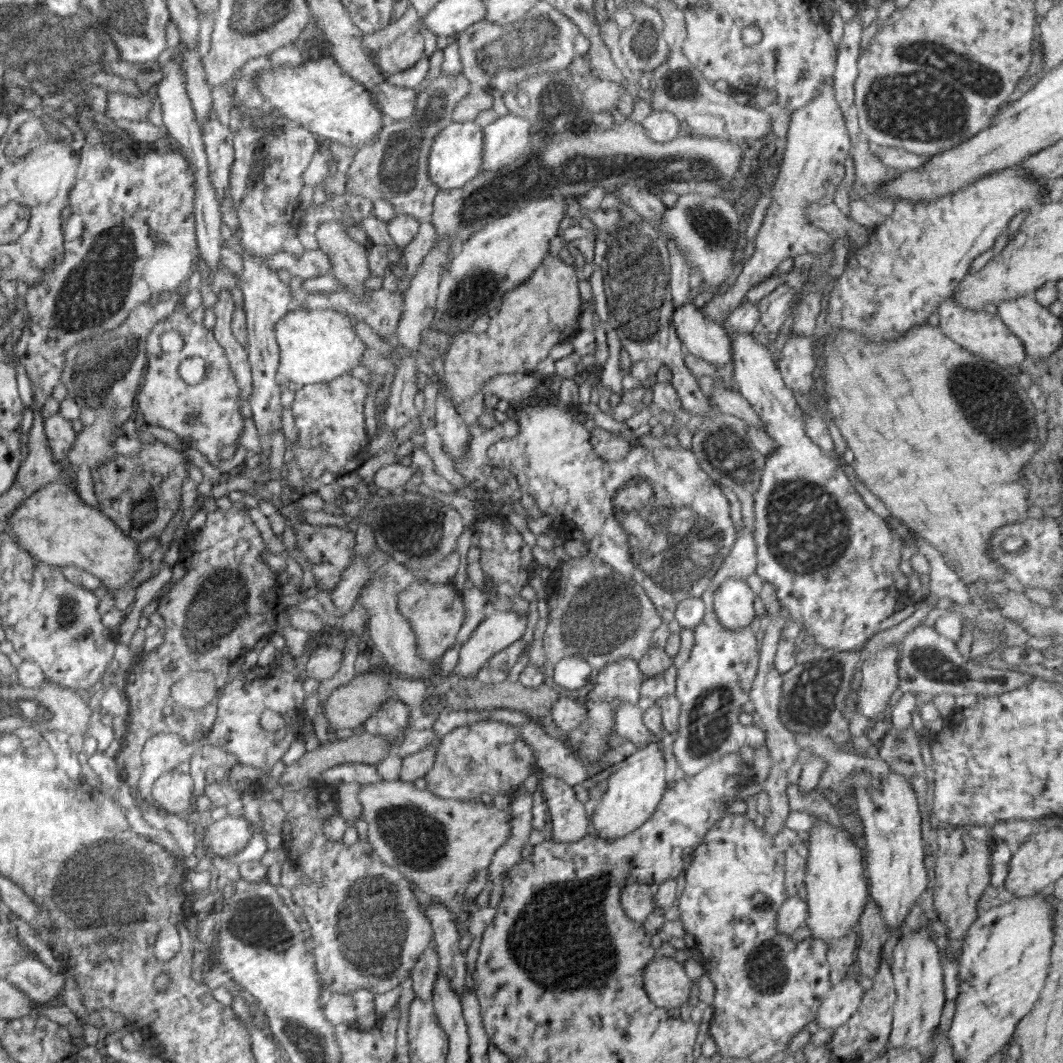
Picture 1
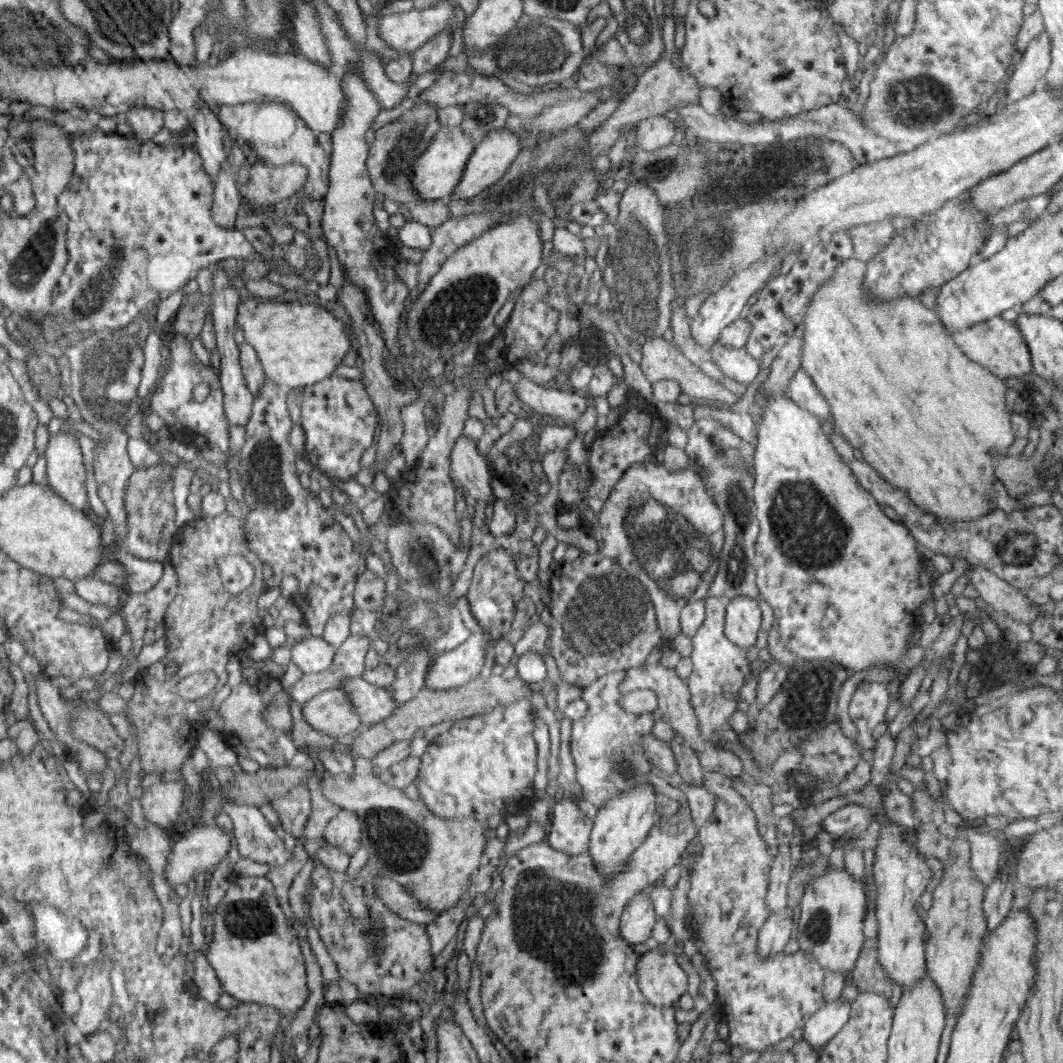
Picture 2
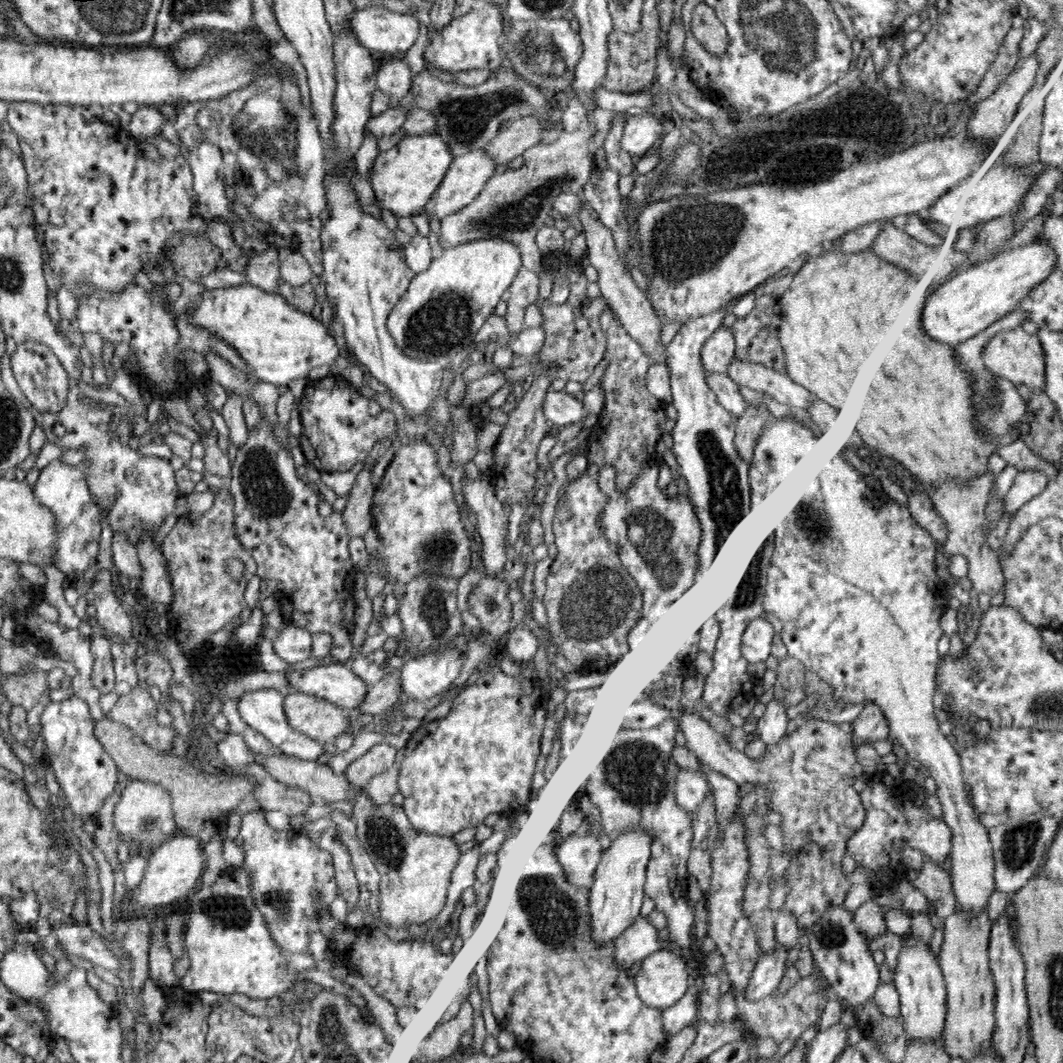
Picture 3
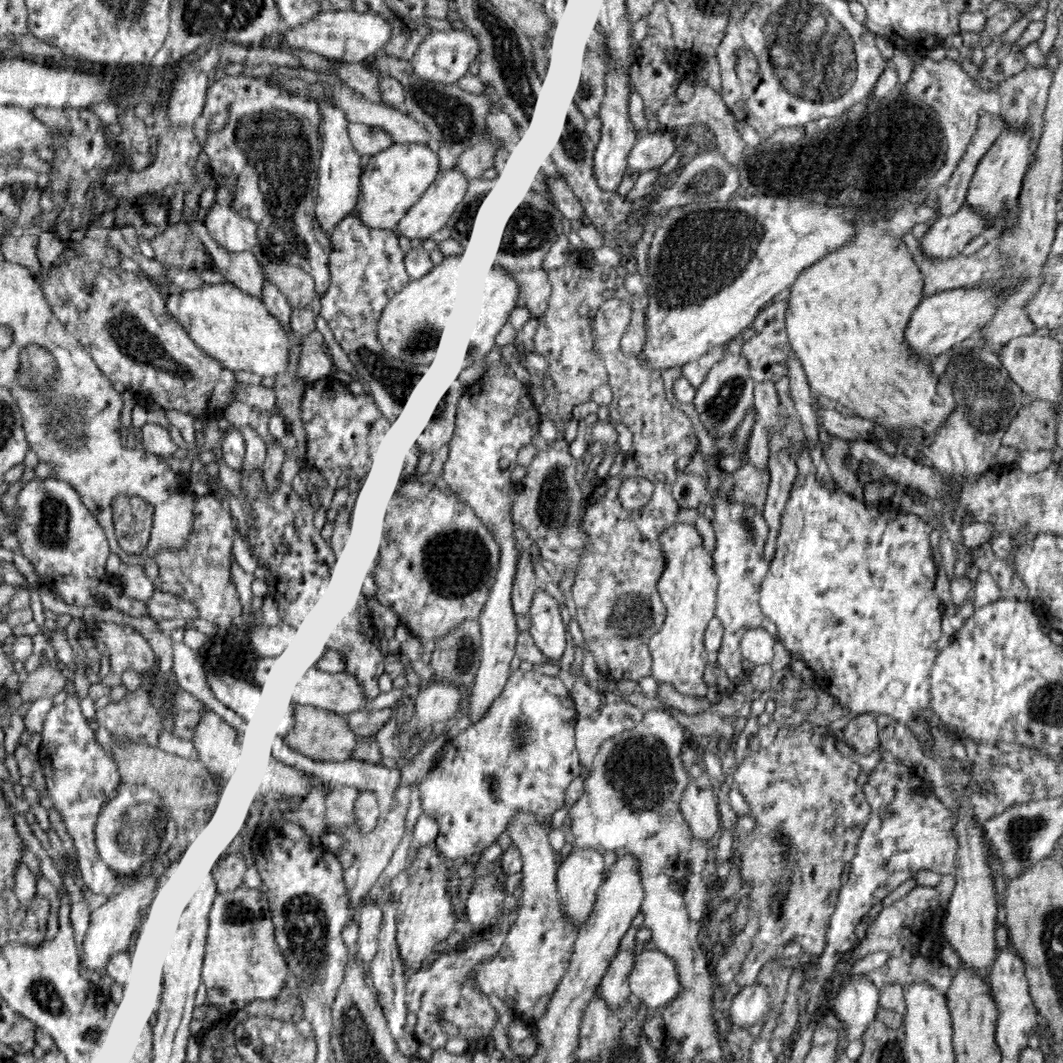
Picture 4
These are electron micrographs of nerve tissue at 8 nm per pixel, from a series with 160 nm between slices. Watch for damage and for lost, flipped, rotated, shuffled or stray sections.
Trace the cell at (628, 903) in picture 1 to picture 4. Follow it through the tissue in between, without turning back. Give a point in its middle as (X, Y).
(615, 988)

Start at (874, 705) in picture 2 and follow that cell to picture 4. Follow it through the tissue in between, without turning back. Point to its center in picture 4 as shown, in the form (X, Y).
(862, 733)

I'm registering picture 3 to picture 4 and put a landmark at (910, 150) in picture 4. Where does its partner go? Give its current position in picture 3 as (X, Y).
(886, 139)

